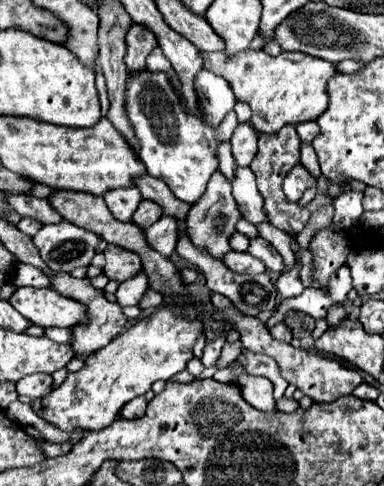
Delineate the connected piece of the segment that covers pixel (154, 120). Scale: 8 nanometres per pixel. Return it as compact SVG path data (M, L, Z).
M141 70L127 82L127 116L131 116L131 124L139 136L141 160L147 164L147 172L163 180L171 188L173 196L187 204L195 204L203 196L209 178L217 170L217 146L229 141L238 125L234 111L217 128L205 126L197 116L187 116L169 78L161 72L151 74L147 70Z

